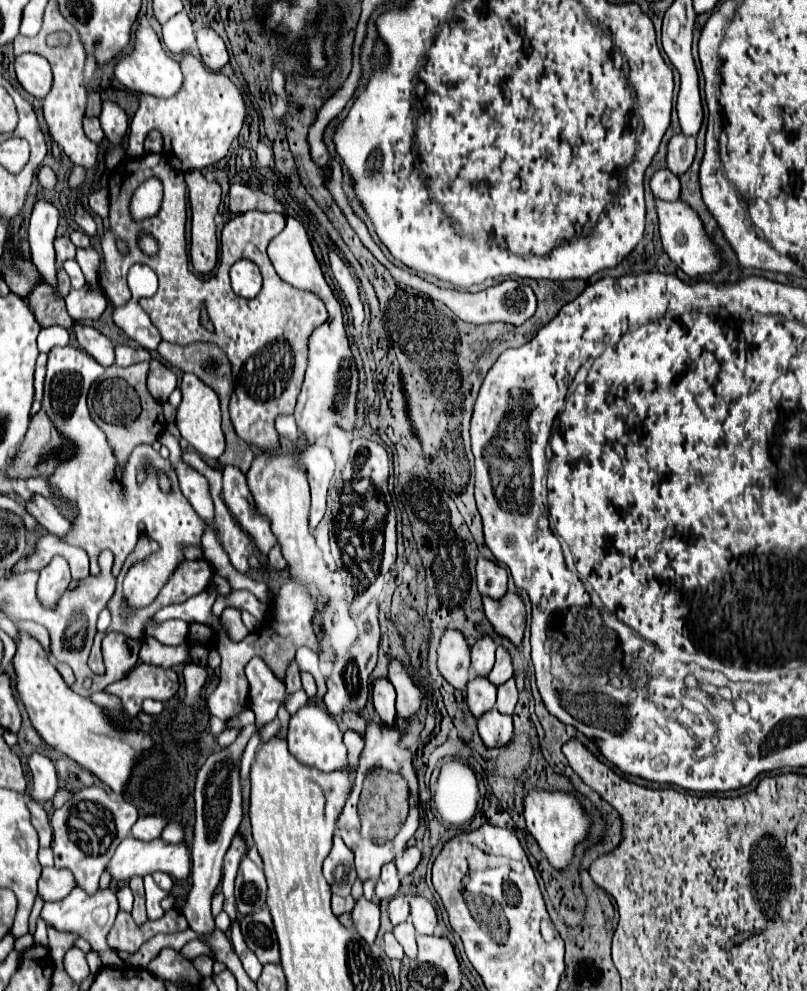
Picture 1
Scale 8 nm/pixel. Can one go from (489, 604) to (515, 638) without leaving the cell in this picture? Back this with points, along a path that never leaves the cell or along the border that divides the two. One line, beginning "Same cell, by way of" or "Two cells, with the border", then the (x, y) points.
Same cell, by way of (514, 636)

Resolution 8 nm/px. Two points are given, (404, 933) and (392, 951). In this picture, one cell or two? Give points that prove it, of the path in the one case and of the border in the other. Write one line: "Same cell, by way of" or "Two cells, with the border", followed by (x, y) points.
Two cells, with the border (391, 932), (396, 937), (396, 940), (400, 943), (400, 946), (402, 946), (402, 948), (404, 949), (405, 955)

